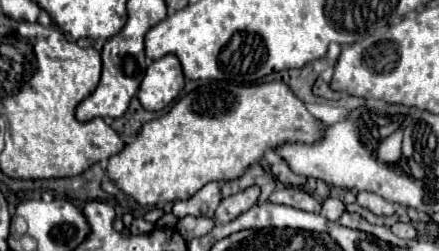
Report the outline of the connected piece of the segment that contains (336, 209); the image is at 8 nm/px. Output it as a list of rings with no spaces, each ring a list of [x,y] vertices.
[[[329,197],[329,199],[325,199],[325,201],[323,201],[321,215],[323,215],[325,219],[329,219],[329,221],[337,221],[337,219],[339,219],[339,215],[341,215],[343,211],[345,211],[343,201],[333,199],[333,197]]]

